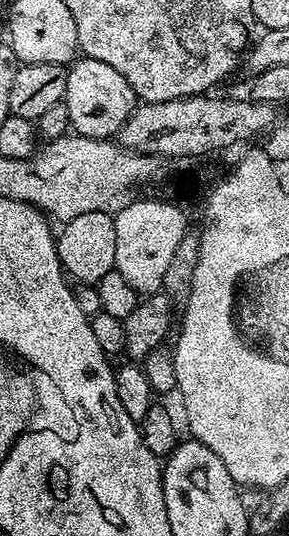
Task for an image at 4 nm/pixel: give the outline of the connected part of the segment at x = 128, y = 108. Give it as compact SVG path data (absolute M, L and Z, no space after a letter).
M79 57L67 67L63 101L67 106L70 130L90 139L111 139L118 136L127 118L135 112L137 100L129 81L105 61Z

